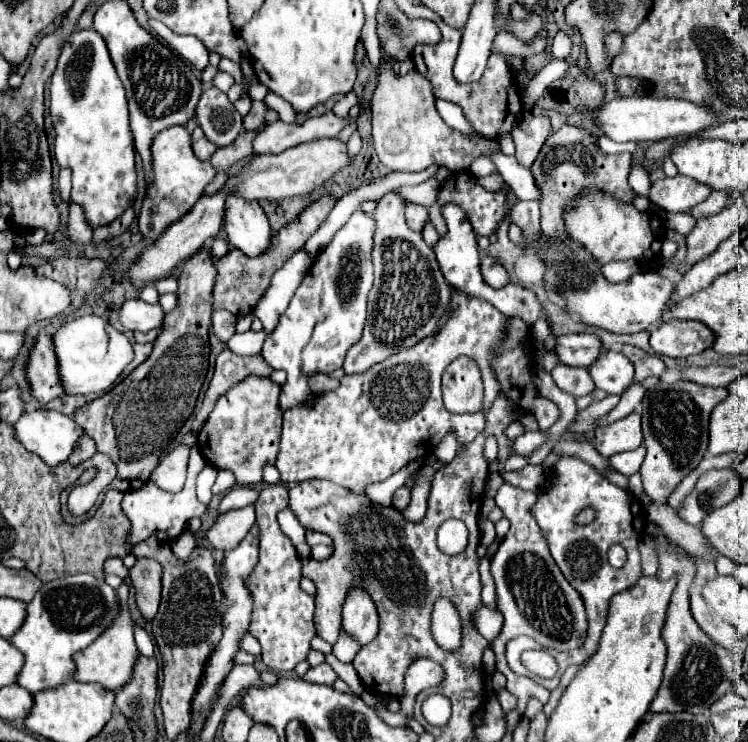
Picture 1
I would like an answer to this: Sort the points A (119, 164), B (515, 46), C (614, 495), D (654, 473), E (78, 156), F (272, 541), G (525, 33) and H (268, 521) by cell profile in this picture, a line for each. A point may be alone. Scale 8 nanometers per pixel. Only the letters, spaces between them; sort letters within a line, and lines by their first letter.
A E
B
C
D
F H
G

